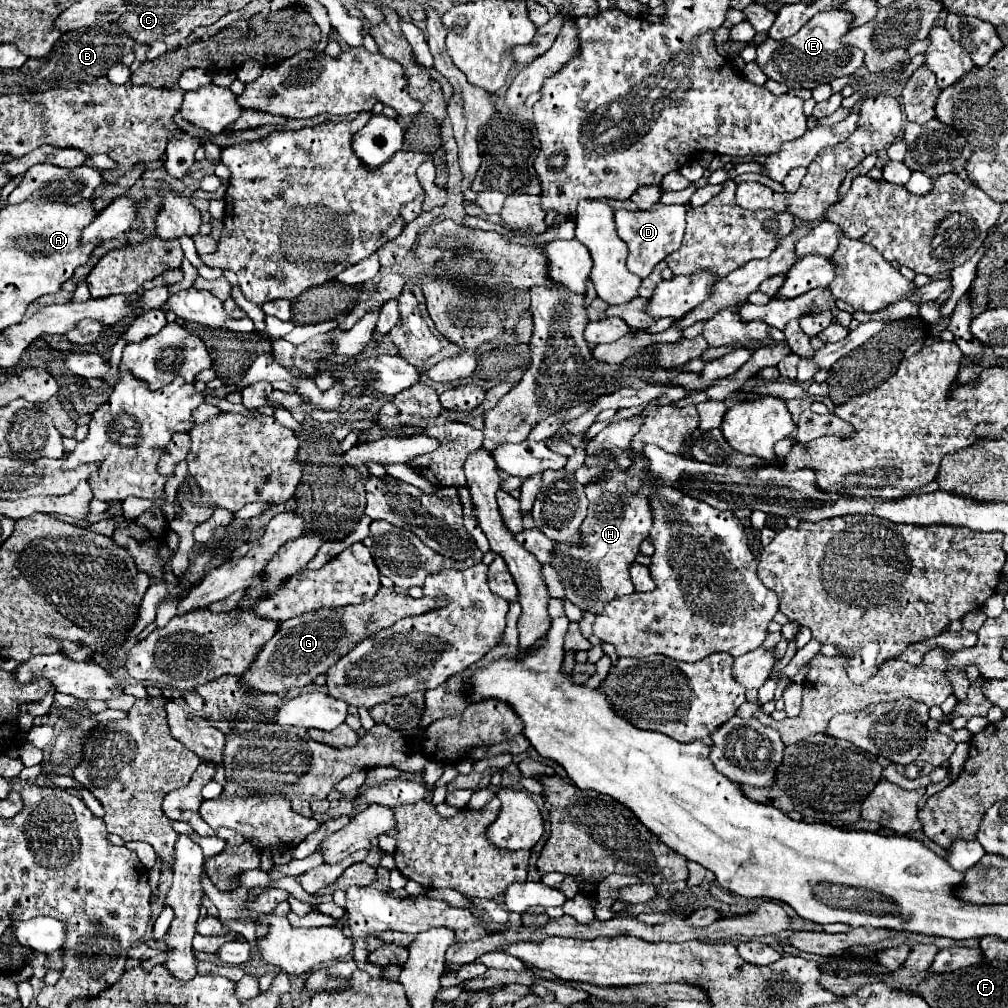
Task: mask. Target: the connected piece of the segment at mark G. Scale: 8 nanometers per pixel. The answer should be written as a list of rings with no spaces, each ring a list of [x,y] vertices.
[[[381,587],[373,599],[363,601],[359,605],[337,607],[337,609],[325,607],[319,611],[293,617],[289,621],[283,621],[281,629],[273,635],[273,639],[265,643],[253,667],[241,675],[241,683],[257,691],[267,691],[267,693],[301,689],[313,683],[317,675],[327,673],[327,669],[335,665],[343,655],[353,651],[359,641],[375,635],[381,629],[391,627],[395,621],[403,617],[423,615],[433,609],[441,609],[445,605],[449,605],[447,597],[413,599],[409,595],[401,595],[401,593],[395,593],[393,589]]]

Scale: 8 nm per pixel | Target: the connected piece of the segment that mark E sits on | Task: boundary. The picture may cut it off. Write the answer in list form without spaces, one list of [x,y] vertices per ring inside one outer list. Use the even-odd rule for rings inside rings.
[[[821,11],[817,17],[807,21],[793,37],[785,41],[765,39],[757,47],[757,65],[761,71],[789,89],[813,89],[819,83],[829,83],[831,79],[853,75],[863,65],[863,53],[859,49],[841,43],[841,37],[851,29],[851,13],[847,11]]]

